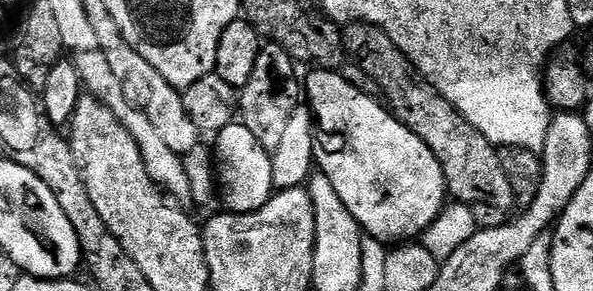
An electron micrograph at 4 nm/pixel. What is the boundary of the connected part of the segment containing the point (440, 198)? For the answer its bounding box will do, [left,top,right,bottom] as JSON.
[304,69,448,243]

